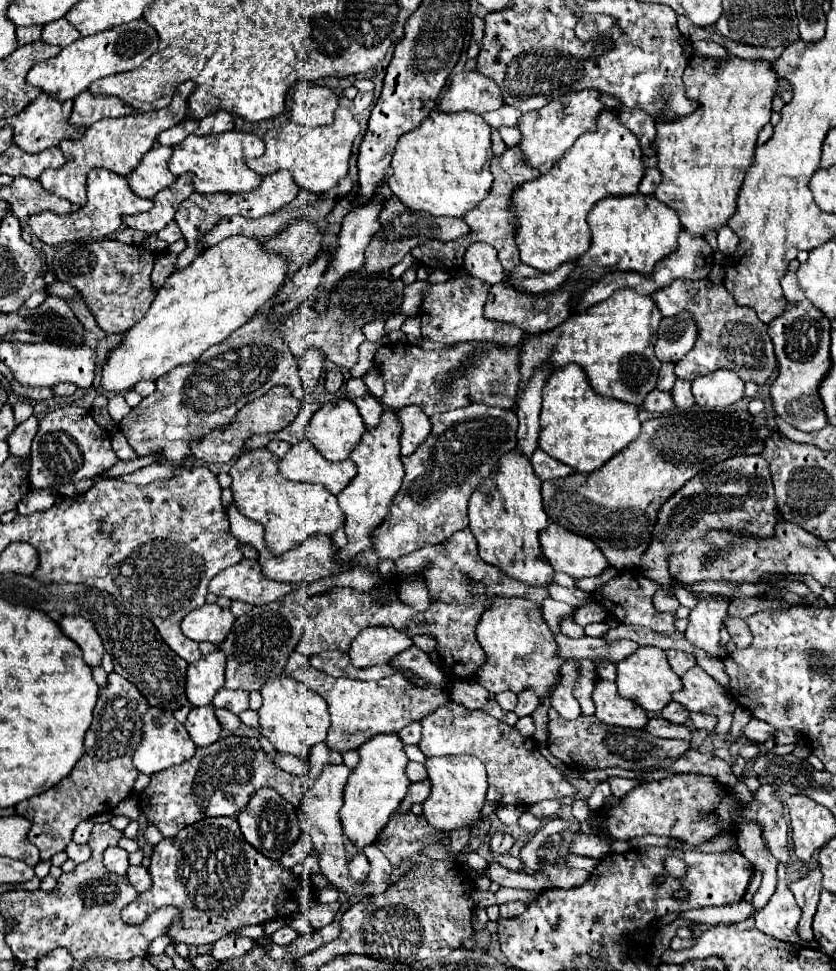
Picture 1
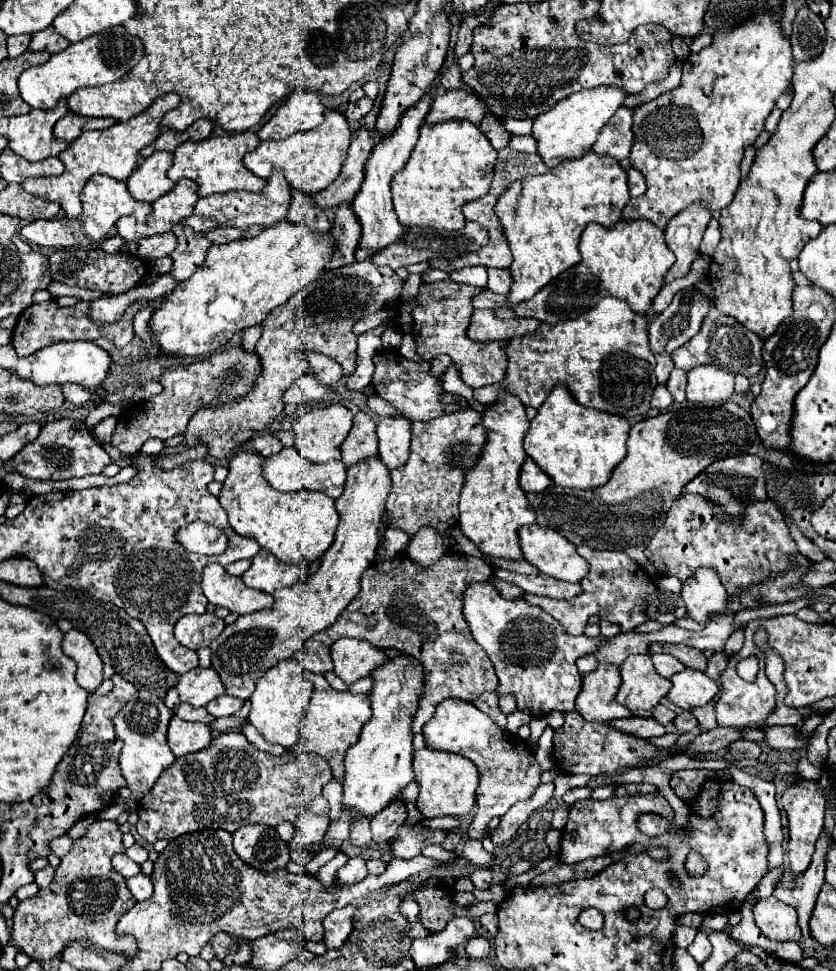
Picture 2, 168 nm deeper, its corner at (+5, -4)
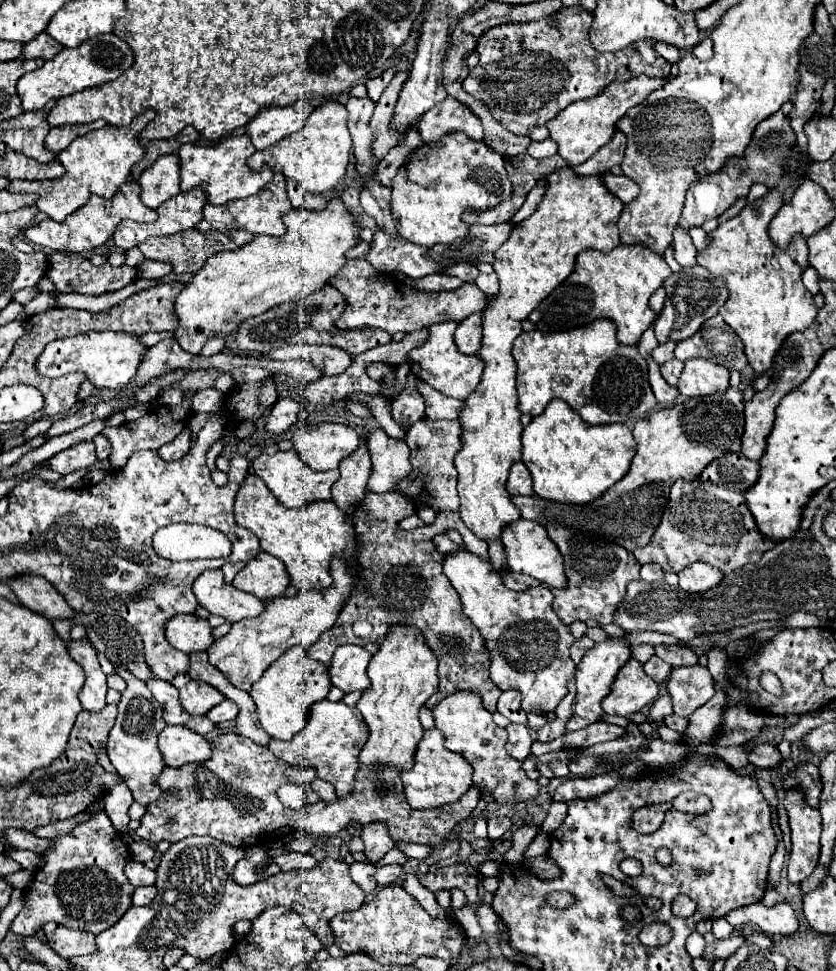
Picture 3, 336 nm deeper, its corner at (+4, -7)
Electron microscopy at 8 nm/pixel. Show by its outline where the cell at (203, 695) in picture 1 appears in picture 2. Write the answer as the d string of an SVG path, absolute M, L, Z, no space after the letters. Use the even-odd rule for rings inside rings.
M196 668L188 674L182 674L176 684L180 692L180 700L192 706L206 706L210 700L226 694L220 676L212 668Z

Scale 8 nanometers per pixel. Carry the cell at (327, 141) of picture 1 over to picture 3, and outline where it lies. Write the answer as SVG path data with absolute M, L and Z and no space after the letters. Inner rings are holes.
M327 101L317 107L307 119L305 127L295 131L293 135L281 139L265 151L255 151L247 165L253 171L261 171L263 167L275 169L281 167L287 179L295 179L309 193L327 193L333 191L345 179L347 165L351 155L351 137L347 129L347 109L337 101Z

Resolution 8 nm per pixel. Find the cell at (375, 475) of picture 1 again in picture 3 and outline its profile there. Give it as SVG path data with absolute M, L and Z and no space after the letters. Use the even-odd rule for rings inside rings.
M355 541L353 547L353 559L347 559L345 555L337 555L331 561L331 579L333 583L327 589L307 589L305 593L297 593L293 597L277 597L271 603L267 603L265 613L253 619L243 619L233 623L231 631L217 639L209 649L209 663L215 665L237 689L251 691L253 683L263 675L263 671L279 659L287 649L301 645L309 649L317 641L325 629L331 629L333 623L337 621L345 601L351 597L355 583L357 583L357 573L351 571L357 567L357 557L359 557L361 543Z

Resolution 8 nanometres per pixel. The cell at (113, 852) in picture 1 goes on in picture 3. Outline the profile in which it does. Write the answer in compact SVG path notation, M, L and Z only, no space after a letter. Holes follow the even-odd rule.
M129 861L125 867L125 875L131 881L133 887L141 887L141 885L155 885L155 871L147 869L143 863L137 861Z

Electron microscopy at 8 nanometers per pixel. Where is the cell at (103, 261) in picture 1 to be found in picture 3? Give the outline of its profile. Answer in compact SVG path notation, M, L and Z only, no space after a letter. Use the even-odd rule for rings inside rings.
M53 253L49 257L49 269L47 269L47 277L53 281L55 289L61 293L83 293L83 295L103 295L103 293L111 293L117 289L127 287L129 283L133 283L137 279L137 269L129 267L129 265L121 265L121 267L111 267L109 263L103 265L93 265L87 257L83 255L73 255L73 253Z

